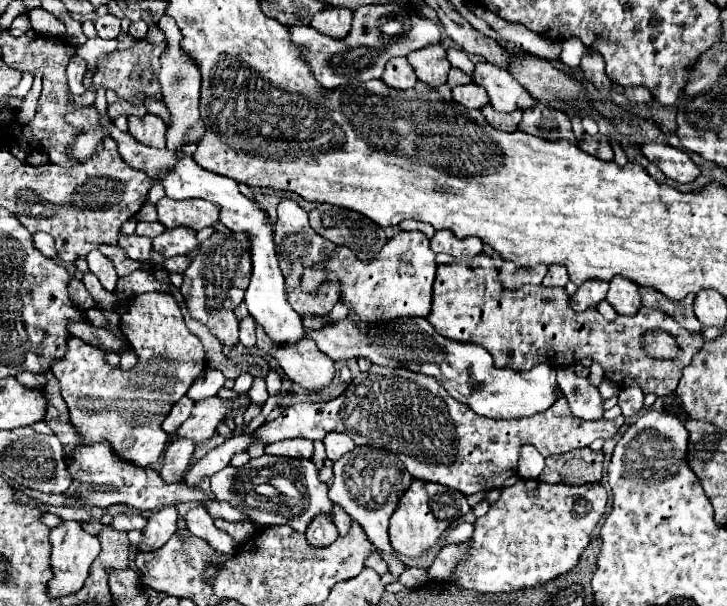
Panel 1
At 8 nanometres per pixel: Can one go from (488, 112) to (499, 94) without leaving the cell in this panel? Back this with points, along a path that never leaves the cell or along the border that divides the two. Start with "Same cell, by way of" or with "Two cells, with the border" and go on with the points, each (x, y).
Two cells, with the border (489, 103), (497, 112), (502, 112), (505, 114), (513, 113), (515, 110), (522, 111)

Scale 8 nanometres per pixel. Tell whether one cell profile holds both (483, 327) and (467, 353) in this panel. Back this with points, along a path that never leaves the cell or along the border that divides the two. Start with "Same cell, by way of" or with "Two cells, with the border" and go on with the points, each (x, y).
Two cells, with the border (427, 317), (427, 322), (433, 326), (437, 334), (455, 342), (481, 345), (491, 354), (493, 364), (496, 367), (511, 367), (521, 371)

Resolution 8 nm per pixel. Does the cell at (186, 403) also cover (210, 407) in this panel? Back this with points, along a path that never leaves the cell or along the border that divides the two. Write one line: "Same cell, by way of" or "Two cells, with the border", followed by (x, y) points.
Two cells, with the border (169, 435), (175, 432), (189, 418), (193, 411), (194, 403)

